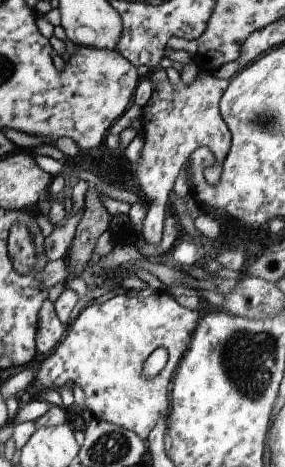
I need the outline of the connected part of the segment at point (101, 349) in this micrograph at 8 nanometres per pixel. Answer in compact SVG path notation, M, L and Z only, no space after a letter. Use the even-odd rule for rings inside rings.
M149 288L142 291L132 291L129 289L124 294L113 296L113 298L104 302L102 305L97 305L93 301L91 304L87 304L86 307L81 311L80 315L73 322L71 322L66 330L66 336L63 340L60 340L60 343L53 351L53 354L41 362L41 368L39 368L37 376L34 376L34 382L31 384L31 386L29 386L28 391L30 391L31 395L37 395L42 389L46 388L58 389L61 388L61 386L78 385L79 388L82 388L85 391L87 407L88 410L93 414L94 418L133 430L137 436L140 436L144 441L147 441L149 433L151 430L153 430L153 427L159 422L159 419L167 414L167 410L169 410L170 387L173 376L175 375L175 370L178 367L180 360L183 358L183 355L186 353L186 350L191 344L192 334L195 332L198 322L199 312L197 309L190 310L179 305L175 301L174 297L165 291L154 291ZM157 348L166 348L168 350L168 361L163 370L161 370L161 372L153 380L148 380L143 373L143 364L145 364L145 360L151 356L151 352L153 352L153 350L157 350Z

